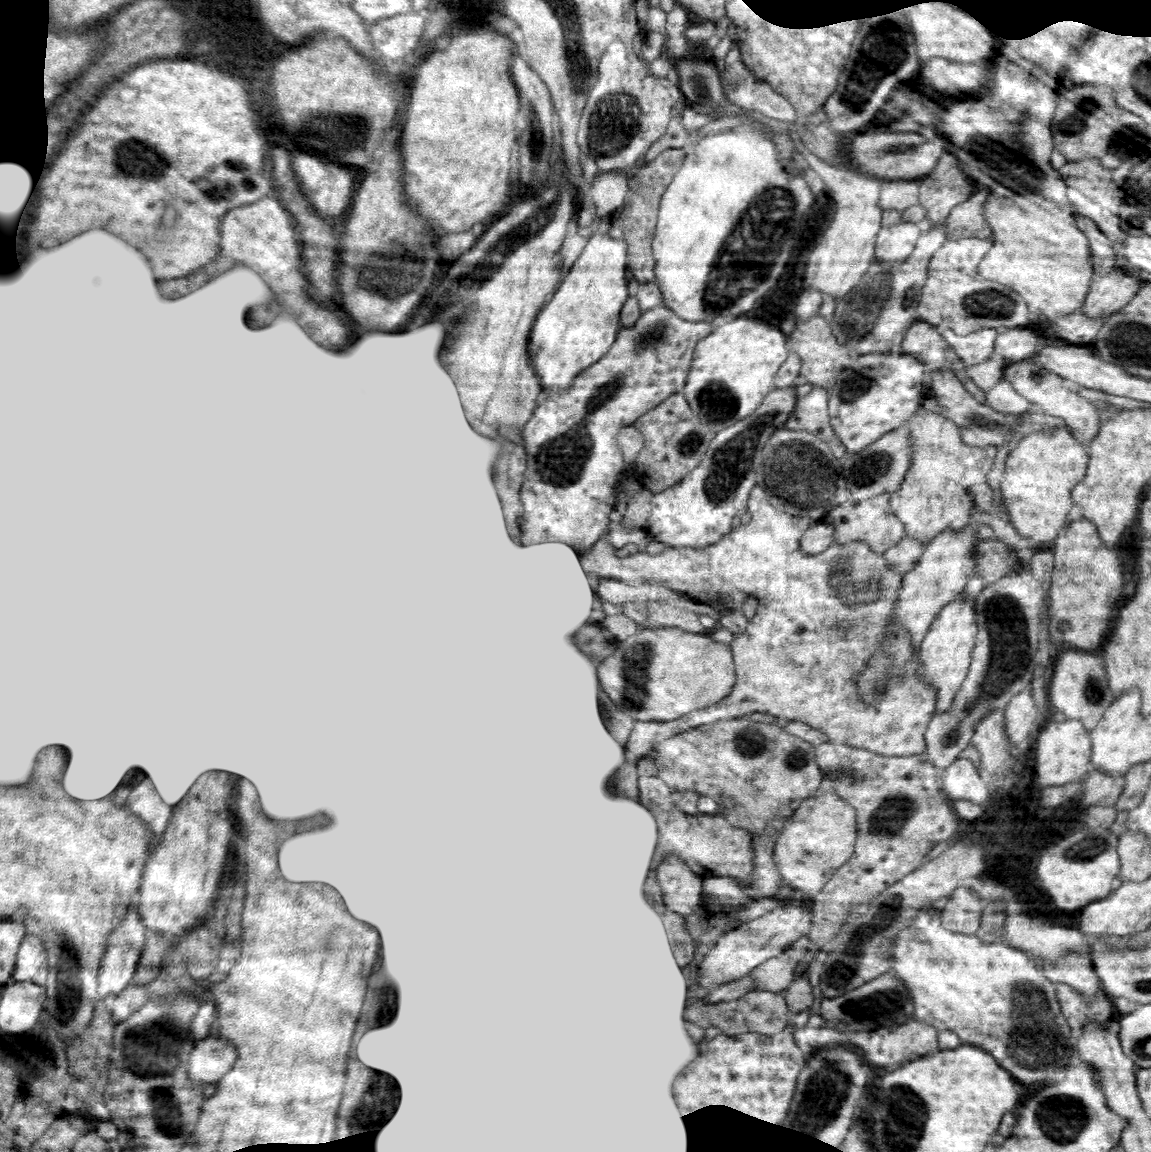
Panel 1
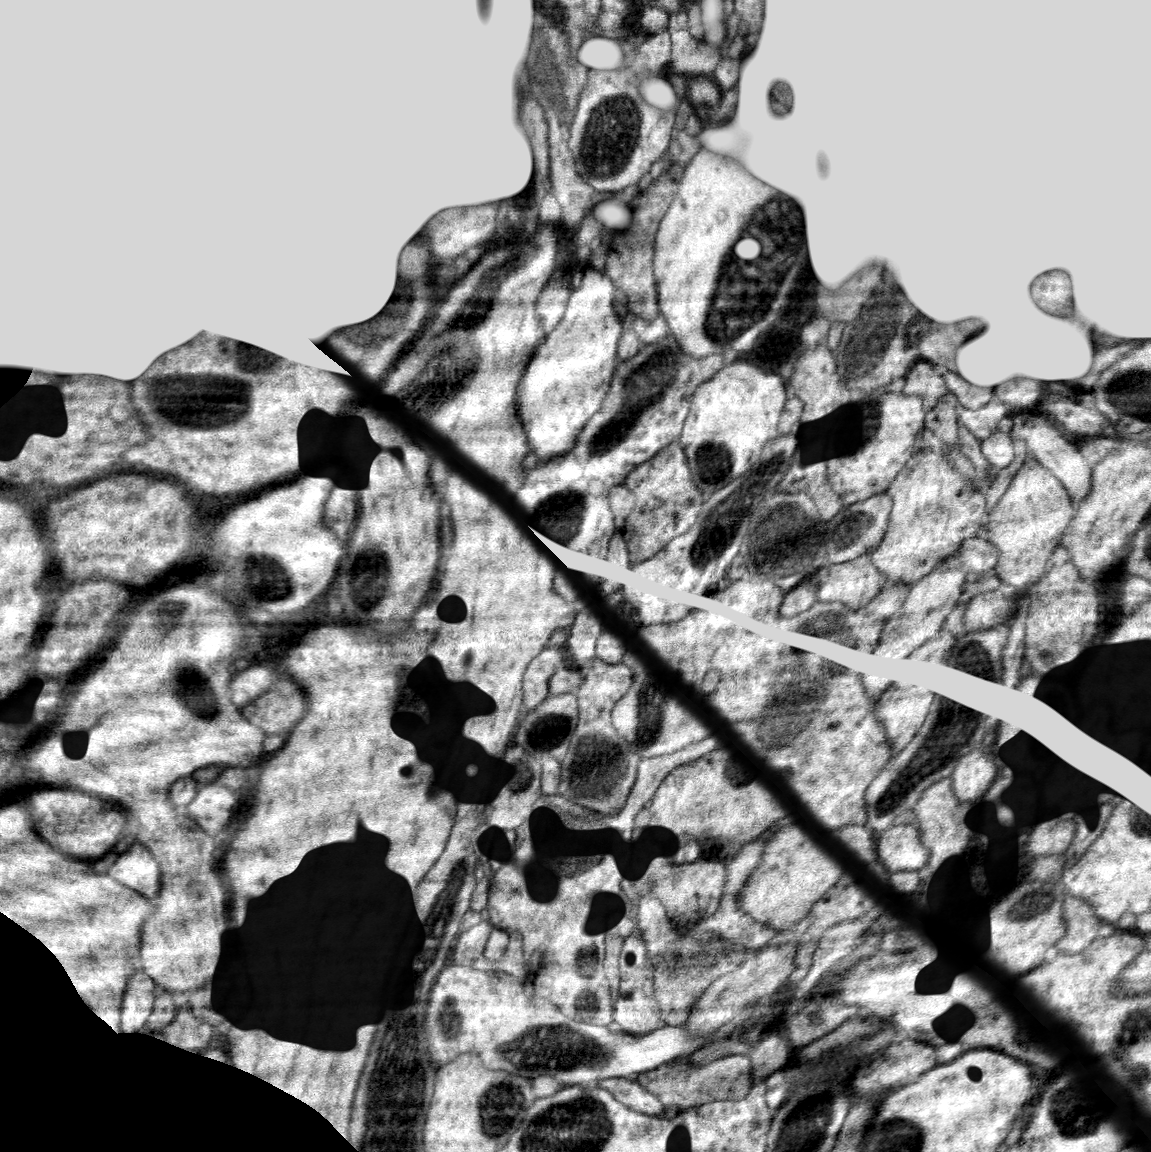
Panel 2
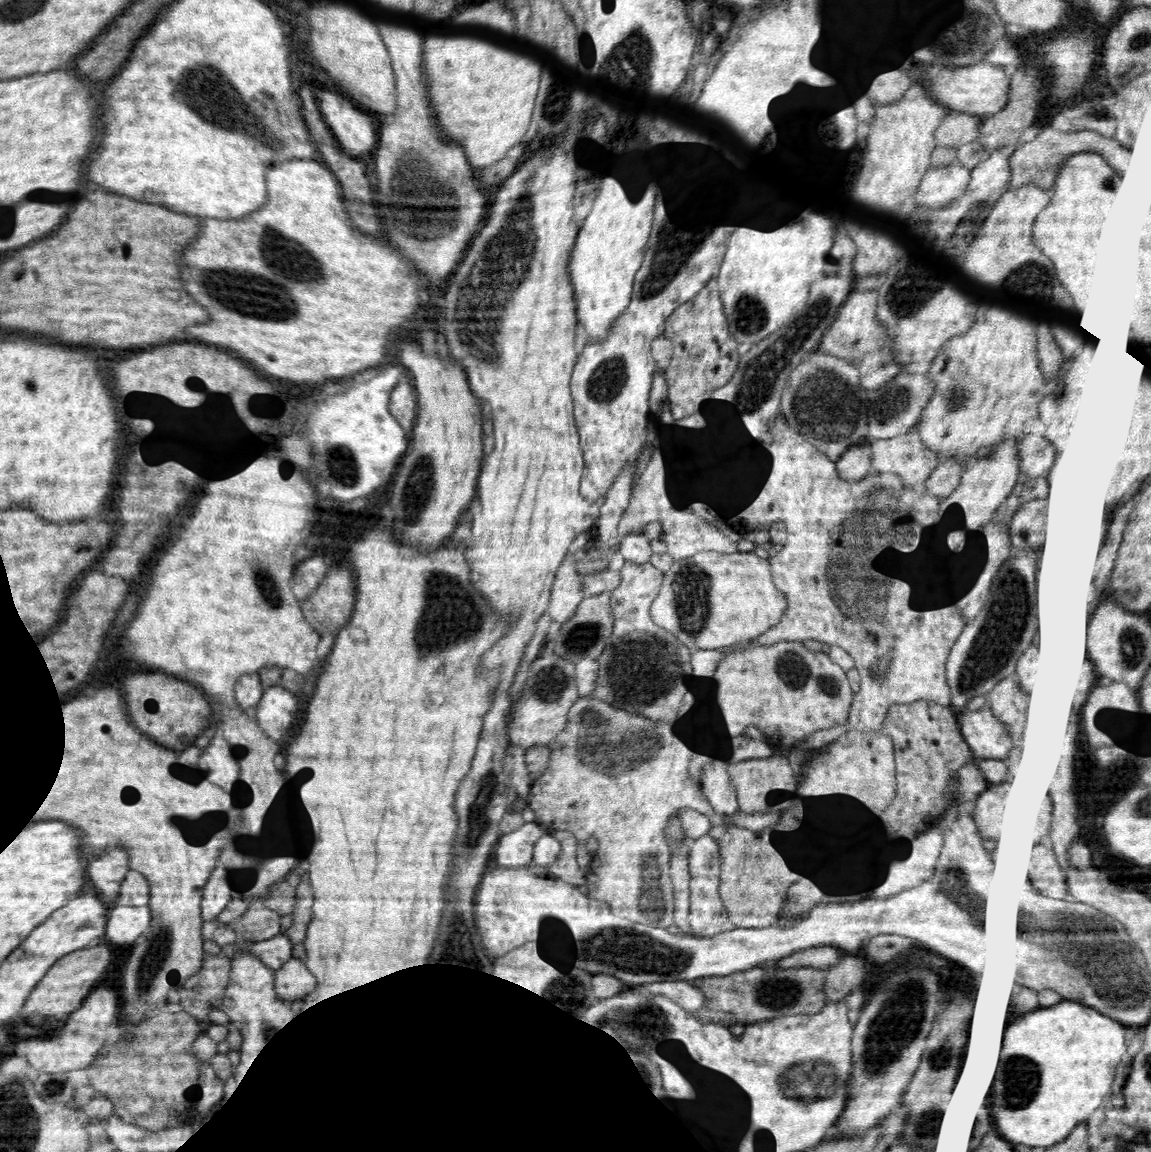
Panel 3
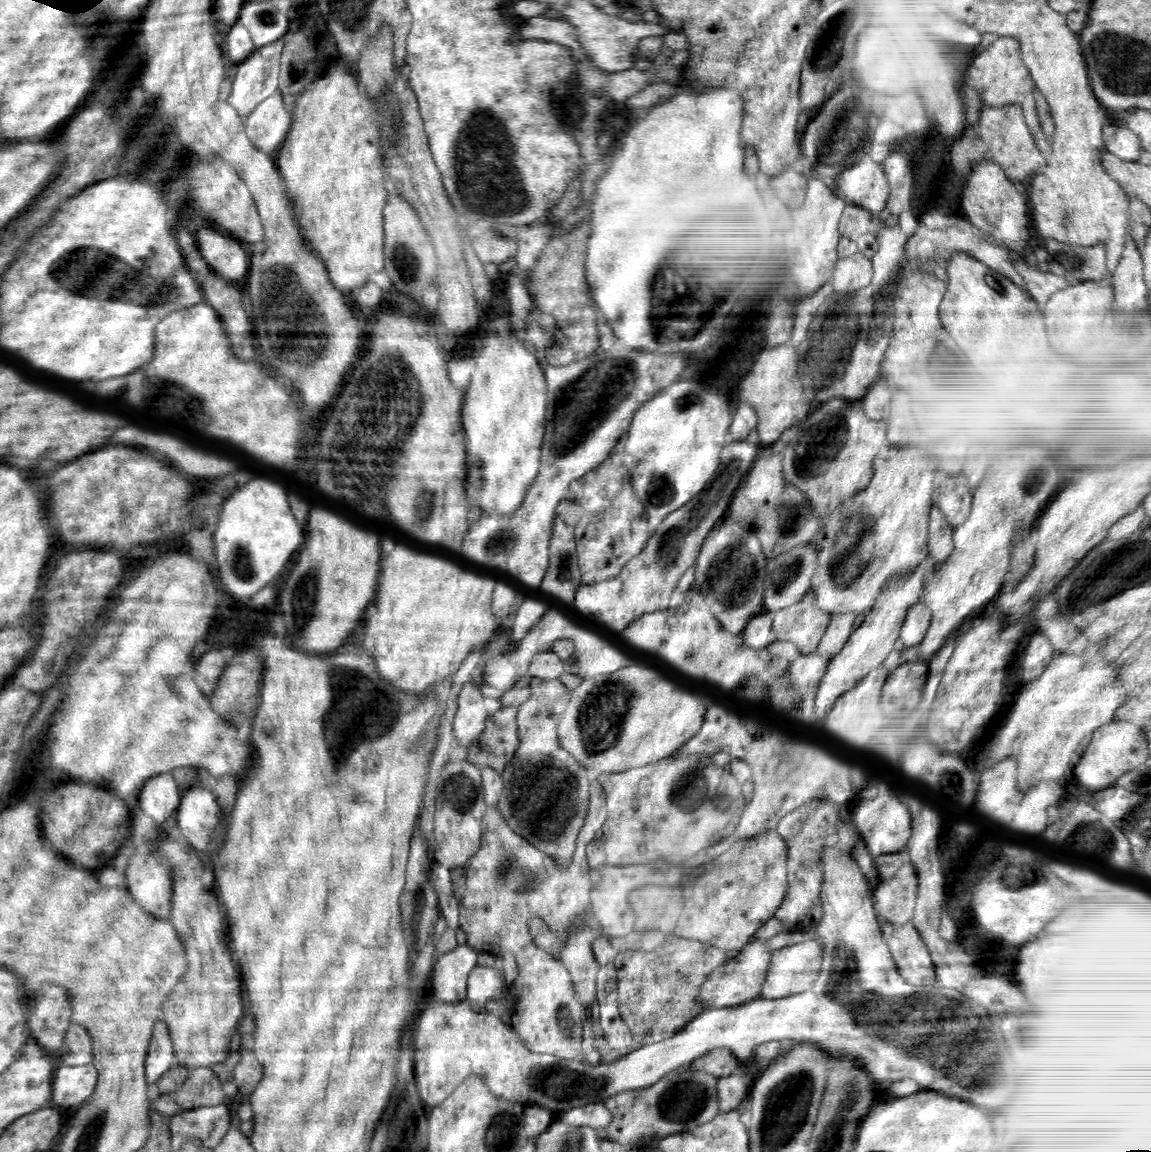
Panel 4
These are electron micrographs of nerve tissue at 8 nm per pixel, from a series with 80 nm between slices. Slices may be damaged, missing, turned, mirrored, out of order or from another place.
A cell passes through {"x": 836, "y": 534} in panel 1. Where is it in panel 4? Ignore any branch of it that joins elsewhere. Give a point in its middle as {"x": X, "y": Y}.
{"x": 803, "y": 619}

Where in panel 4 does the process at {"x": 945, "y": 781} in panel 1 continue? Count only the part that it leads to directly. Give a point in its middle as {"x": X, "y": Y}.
{"x": 885, "y": 822}

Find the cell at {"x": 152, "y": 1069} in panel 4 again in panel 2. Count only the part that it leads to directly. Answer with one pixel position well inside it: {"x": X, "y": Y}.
{"x": 141, "y": 996}

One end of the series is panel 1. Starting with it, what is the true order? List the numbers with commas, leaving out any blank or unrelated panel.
1, 2, 3, 4

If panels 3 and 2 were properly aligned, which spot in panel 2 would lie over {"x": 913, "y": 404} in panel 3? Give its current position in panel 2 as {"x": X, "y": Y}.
{"x": 865, "y": 529}

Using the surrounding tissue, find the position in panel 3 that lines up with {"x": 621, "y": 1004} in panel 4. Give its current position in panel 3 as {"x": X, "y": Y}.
{"x": 719, "y": 881}

